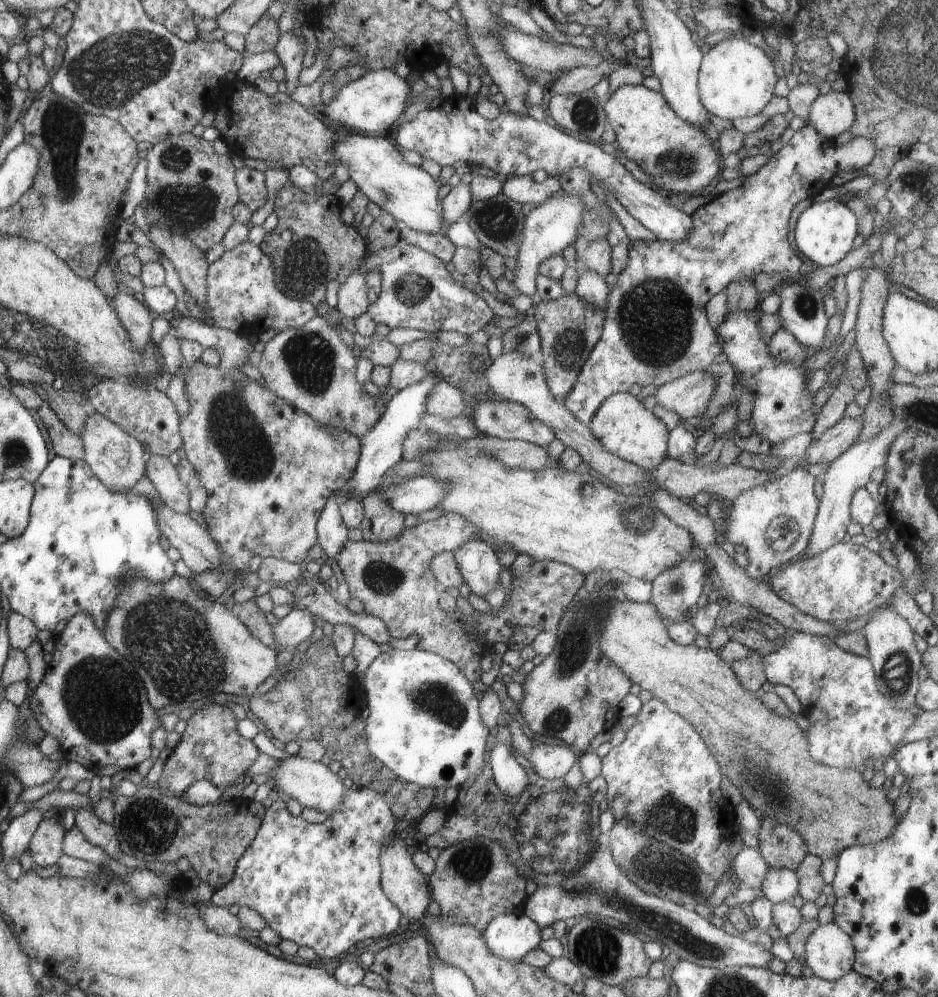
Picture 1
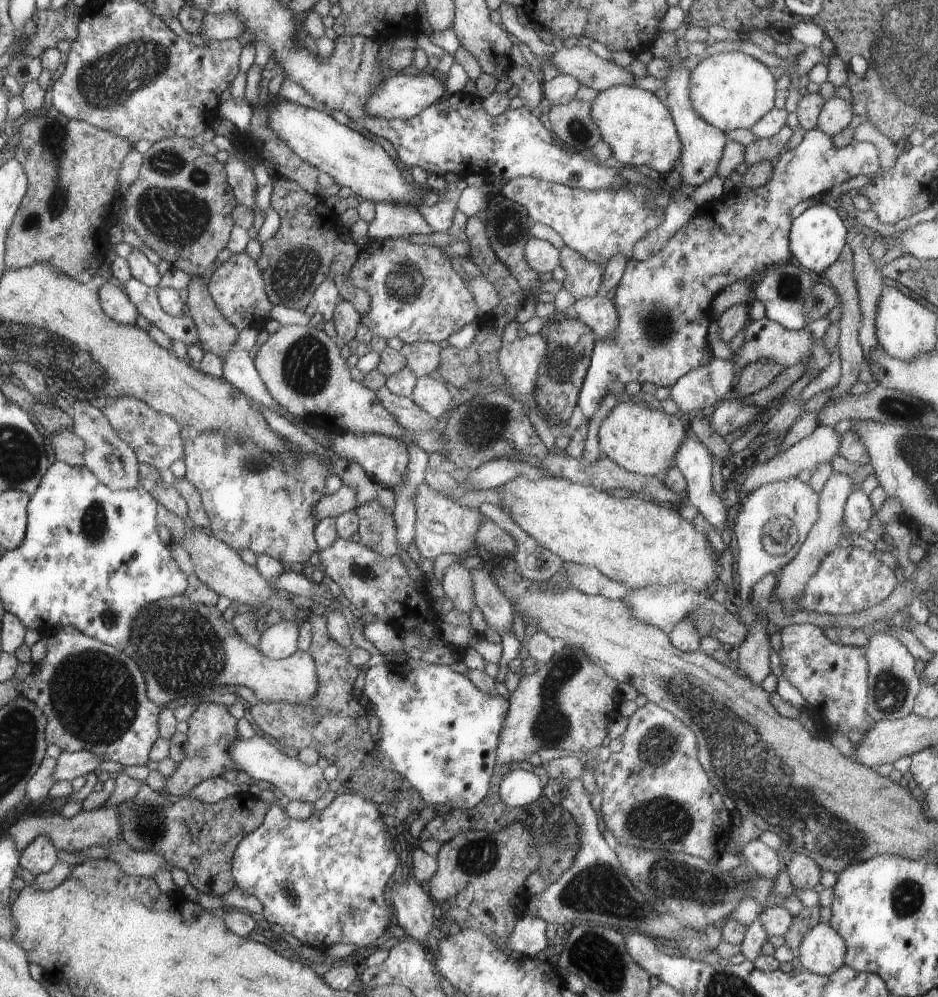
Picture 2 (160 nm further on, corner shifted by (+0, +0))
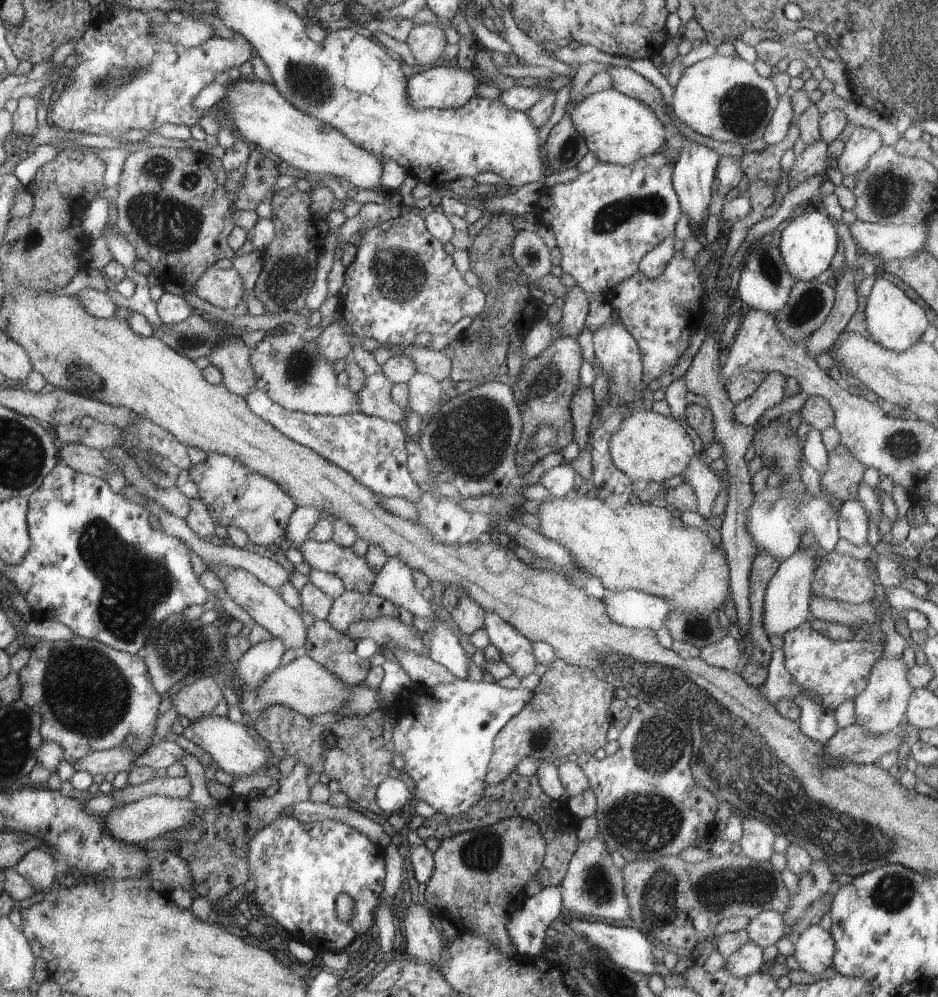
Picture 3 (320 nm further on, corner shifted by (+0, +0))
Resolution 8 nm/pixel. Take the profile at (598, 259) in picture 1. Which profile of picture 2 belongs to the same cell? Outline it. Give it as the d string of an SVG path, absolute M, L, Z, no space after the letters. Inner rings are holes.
M563 246L560 249L560 267L566 270L565 289L578 300L584 296L595 296L603 281L602 266L588 262L584 256Z

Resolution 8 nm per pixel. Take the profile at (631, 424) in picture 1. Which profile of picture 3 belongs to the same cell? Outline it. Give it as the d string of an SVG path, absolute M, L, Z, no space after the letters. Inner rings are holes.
M637 408L621 422L620 428L610 439L609 449L616 468L632 482L652 481L658 484L674 476L682 476L696 454L694 442L682 422L644 408Z

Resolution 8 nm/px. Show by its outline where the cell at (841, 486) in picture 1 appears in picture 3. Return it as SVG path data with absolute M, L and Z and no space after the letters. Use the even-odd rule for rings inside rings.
M800 548L790 558L783 560L770 579L763 600L763 627L768 636L784 636L788 631L797 629L803 622L812 619L809 600L812 594L814 572L820 556L813 551L802 551Z

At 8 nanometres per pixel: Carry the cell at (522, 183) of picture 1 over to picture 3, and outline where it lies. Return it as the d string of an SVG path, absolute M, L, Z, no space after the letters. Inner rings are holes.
M661 151L627 165L598 162L590 171L580 173L573 182L544 188L544 194L540 194L536 201L540 220L544 220L546 227L555 234L556 246L561 254L559 265L563 272L574 278L590 302L600 294L607 297L614 295L615 288L639 270L645 254L665 238L674 236L676 225L683 215L678 195L673 189L674 165Z

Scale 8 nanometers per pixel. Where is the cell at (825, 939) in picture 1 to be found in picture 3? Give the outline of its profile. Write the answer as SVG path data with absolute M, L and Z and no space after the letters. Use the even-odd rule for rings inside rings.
M819 924L812 925L794 939L793 957L798 961L800 969L816 976L831 966L835 944L830 932Z

